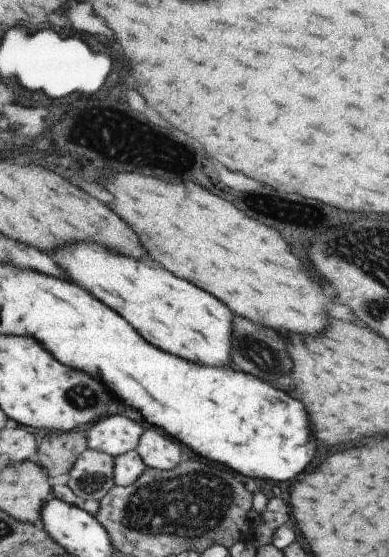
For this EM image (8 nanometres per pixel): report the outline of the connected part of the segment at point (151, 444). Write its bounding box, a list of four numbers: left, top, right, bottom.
[136,429,183,471]

